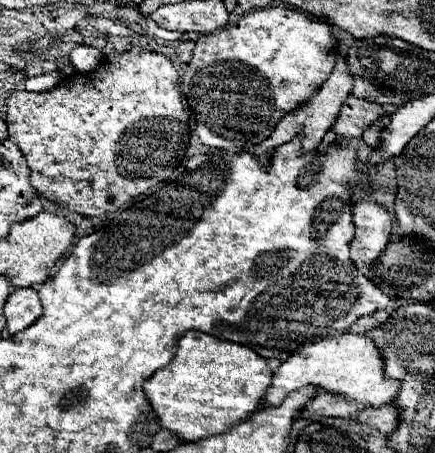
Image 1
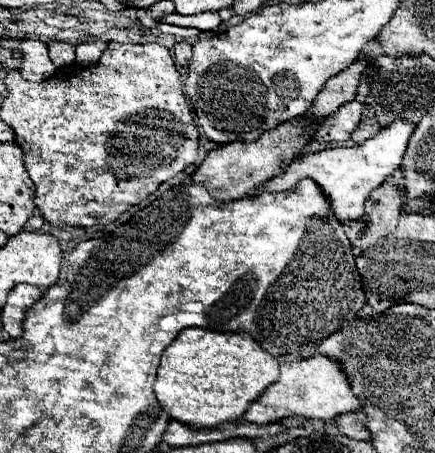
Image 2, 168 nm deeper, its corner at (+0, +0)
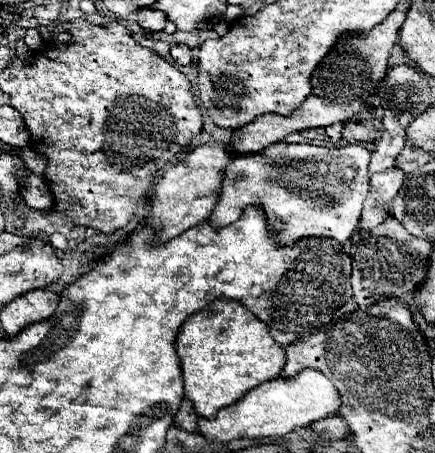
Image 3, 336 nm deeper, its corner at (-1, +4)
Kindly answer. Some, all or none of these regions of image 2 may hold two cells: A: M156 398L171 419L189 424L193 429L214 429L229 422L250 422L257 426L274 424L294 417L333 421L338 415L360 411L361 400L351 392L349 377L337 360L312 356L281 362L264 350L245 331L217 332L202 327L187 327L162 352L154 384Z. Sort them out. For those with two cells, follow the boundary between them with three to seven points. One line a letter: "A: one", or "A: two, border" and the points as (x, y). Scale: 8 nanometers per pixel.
A: two, border (281, 362), (277, 379), (243, 412), (239, 420)

